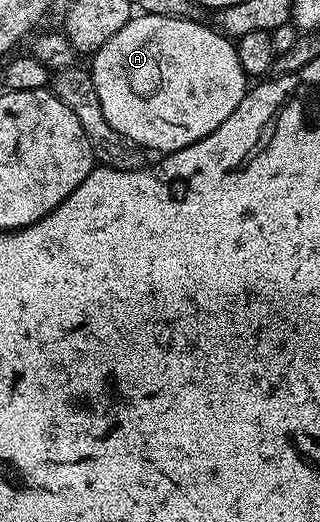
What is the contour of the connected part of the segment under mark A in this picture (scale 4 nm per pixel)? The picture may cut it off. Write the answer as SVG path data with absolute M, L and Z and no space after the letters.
M160 16L157 22L147 23L151 24L132 22L124 31L113 34L113 38L109 38L109 42L105 42L105 46L98 48L90 57L89 71L93 78L93 86L97 86L97 98L101 98L101 114L105 114L105 122L109 122L109 126L113 126L113 130L117 130L117 134L121 134L132 144L138 144L140 148L150 150L152 153L155 151L159 152L158 154L166 154L181 150L185 146L213 134L213 130L217 130L217 126L221 126L221 122L225 122L225 118L229 118L229 114L233 114L233 110L237 110L241 98L249 91L249 77L237 58L235 44L212 25L211 29L209 25L203 24L204 22L189 20L186 16Z

